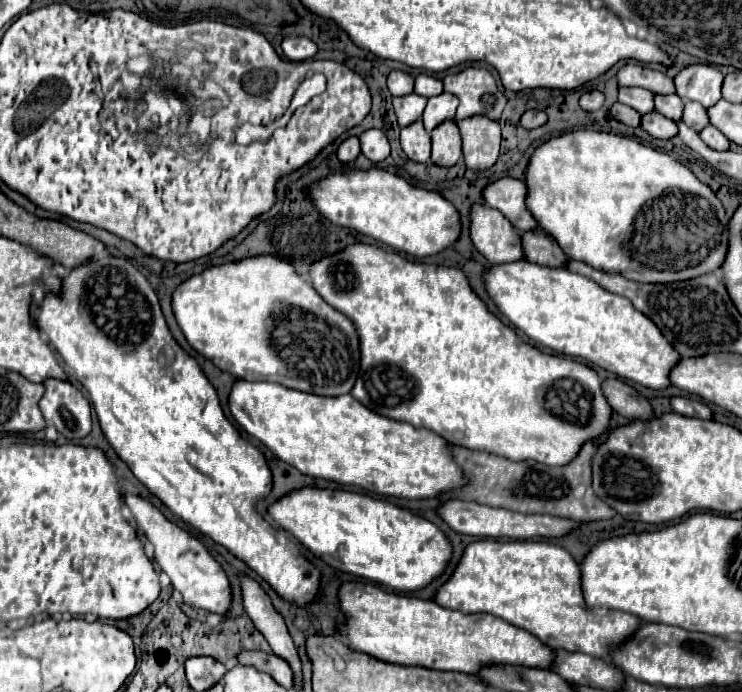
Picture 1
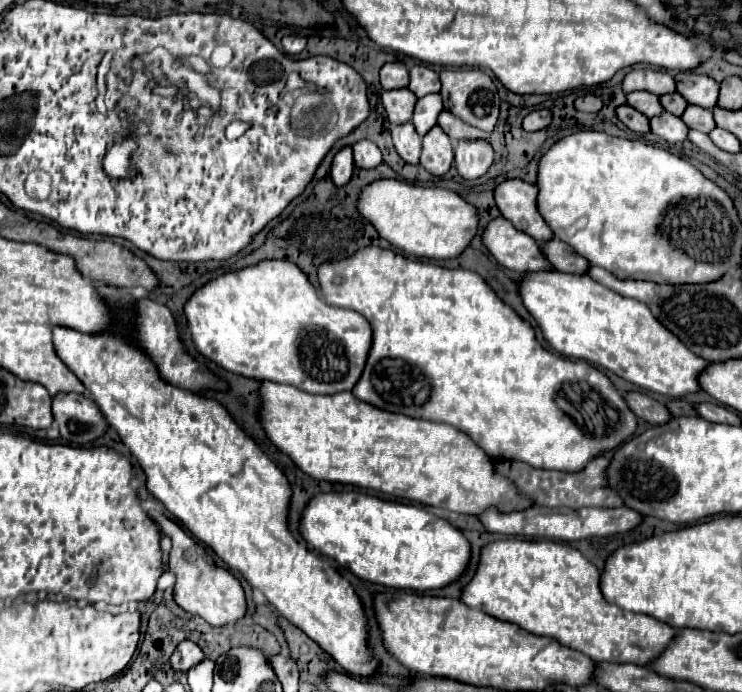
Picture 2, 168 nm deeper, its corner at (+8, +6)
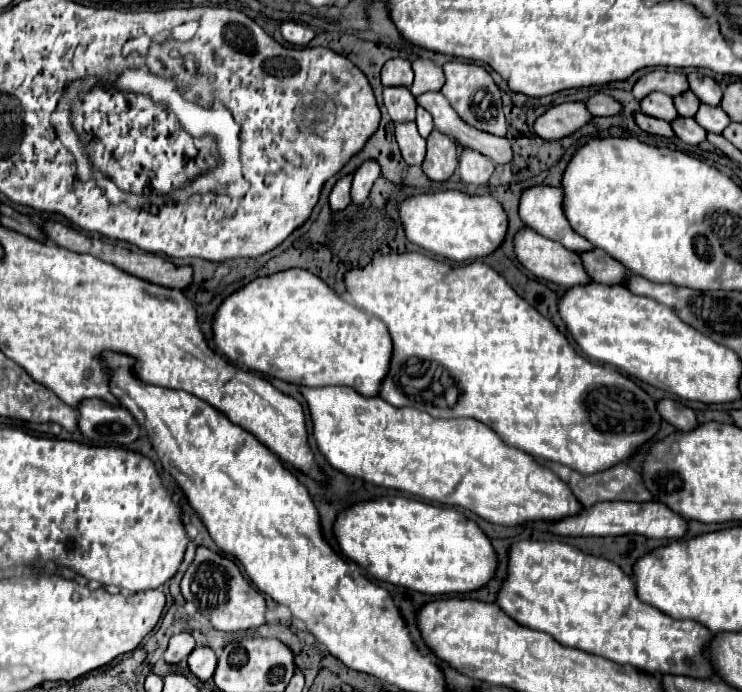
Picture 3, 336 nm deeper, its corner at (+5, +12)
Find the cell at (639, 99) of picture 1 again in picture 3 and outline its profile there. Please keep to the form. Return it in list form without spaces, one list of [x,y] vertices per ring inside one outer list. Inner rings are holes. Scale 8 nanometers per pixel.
[[[652,92],[652,94],[644,96],[644,100],[640,100],[640,110],[648,116],[654,116],[654,118],[660,118],[666,122],[672,122],[678,116],[678,112],[672,104],[672,98],[662,92]]]

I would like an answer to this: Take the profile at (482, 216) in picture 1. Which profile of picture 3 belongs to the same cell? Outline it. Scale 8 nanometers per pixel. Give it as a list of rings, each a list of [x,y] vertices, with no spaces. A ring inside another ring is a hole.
[[[520,228],[514,236],[514,254],[518,258],[518,262],[530,270],[536,278],[542,278],[542,280],[550,280],[550,282],[556,282],[564,288],[572,288],[572,284],[584,284],[584,280],[590,280],[582,268],[582,262],[578,258],[576,252],[564,248],[562,244],[554,242],[554,240],[548,240],[544,236],[540,236],[538,232],[534,232],[532,228]]]

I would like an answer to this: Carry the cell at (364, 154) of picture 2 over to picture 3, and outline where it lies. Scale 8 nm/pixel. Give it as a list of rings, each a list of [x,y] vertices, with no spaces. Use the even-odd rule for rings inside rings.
[[[366,160],[354,174],[354,182],[352,182],[352,200],[356,204],[362,204],[368,198],[368,192],[372,188],[372,184],[376,182],[376,178],[380,176],[380,164],[376,160]]]

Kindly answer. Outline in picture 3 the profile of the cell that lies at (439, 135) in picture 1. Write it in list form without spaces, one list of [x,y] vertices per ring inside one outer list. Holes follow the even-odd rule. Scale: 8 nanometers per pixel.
[[[432,130],[426,140],[428,140],[428,152],[422,170],[434,182],[448,180],[454,174],[454,168],[458,166],[458,150],[454,140],[438,130]]]

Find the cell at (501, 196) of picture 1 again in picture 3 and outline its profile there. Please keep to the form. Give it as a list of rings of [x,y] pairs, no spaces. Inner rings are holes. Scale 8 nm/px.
[[[530,186],[522,190],[518,214],[522,222],[542,234],[544,238],[550,238],[554,242],[560,242],[572,252],[592,250],[594,246],[578,236],[570,226],[562,212],[562,192],[554,186]],[[570,230],[570,236],[568,236]]]

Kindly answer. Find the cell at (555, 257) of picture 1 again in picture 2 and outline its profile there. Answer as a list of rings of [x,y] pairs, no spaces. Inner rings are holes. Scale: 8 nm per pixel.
[[[557,238],[551,240],[551,242],[541,244],[541,250],[549,258],[549,262],[555,266],[555,270],[561,270],[561,272],[567,272],[567,274],[581,274],[583,276],[583,274],[587,274],[587,270],[591,266],[569,244],[565,244]]]

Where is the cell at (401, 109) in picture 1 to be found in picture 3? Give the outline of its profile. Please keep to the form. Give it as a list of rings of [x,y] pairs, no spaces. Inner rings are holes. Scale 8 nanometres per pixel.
[[[404,86],[384,88],[384,106],[394,122],[408,122],[416,118],[416,98]]]

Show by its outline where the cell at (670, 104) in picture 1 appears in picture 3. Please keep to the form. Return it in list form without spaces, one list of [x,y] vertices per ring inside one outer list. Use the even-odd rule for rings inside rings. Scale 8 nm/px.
[[[686,90],[684,94],[674,98],[674,106],[680,116],[694,116],[696,108],[700,106],[700,100],[696,100],[696,96],[690,90]]]

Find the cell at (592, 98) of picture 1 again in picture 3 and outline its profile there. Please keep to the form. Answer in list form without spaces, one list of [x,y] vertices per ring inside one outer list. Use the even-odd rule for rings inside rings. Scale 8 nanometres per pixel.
[[[602,92],[590,96],[584,104],[592,116],[612,116],[612,114],[618,114],[622,110],[622,106],[612,96],[602,94]]]

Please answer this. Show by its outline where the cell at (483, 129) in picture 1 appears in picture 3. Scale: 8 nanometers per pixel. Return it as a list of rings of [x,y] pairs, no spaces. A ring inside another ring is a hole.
[[[464,148],[460,152],[460,176],[466,184],[486,184],[494,172],[494,166],[496,164],[492,164],[492,160],[480,152],[474,152],[470,148]]]

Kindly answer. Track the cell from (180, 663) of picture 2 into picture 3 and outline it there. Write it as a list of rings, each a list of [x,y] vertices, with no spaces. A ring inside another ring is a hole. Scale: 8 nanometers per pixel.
[[[176,634],[176,636],[172,636],[172,640],[168,644],[164,660],[168,664],[178,664],[178,662],[186,660],[194,648],[196,648],[196,642],[194,642],[192,634]]]

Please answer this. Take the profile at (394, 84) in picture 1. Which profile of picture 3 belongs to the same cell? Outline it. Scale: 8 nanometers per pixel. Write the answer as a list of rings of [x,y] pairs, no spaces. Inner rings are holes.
[[[392,58],[382,68],[382,84],[384,86],[410,86],[414,80],[414,72],[408,60]]]

